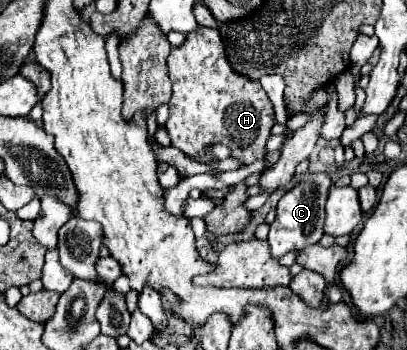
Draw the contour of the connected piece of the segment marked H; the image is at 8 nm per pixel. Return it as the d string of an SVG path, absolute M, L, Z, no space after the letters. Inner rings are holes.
M200 25L196 31L186 35L186 41L180 47L172 47L172 51L168 55L168 73L172 79L172 99L168 103L170 117L166 121L166 129L168 129L168 135L170 135L174 147L182 149L188 157L192 157L200 163L204 163L204 159L212 161L212 153L206 149L206 145L212 145L212 143L228 145L232 149L232 155L242 159L244 165L254 163L256 159L262 159L266 155L264 145L266 145L266 141L270 137L270 129L274 125L272 103L258 81L250 81L250 79L234 73L234 69L226 61L224 45L222 45L222 39L216 29Z

